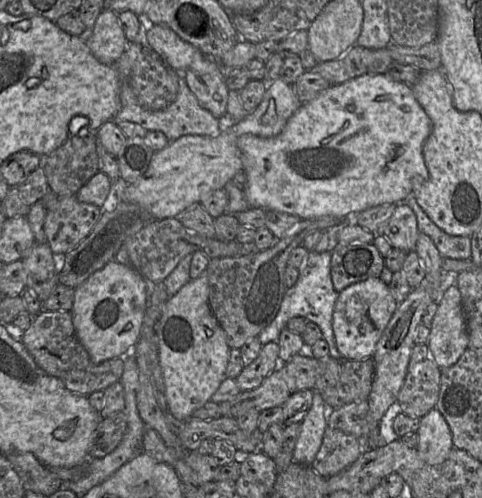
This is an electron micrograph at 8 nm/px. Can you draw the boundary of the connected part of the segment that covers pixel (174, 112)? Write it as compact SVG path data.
M126 50L115 66L120 81L120 109L114 117L114 122L130 121L148 131L162 131L170 142L184 135L217 137L222 132L219 120L200 105L194 93L187 86L184 74L181 74L179 78L176 99L164 110L149 111L140 106L130 86L131 65Z

